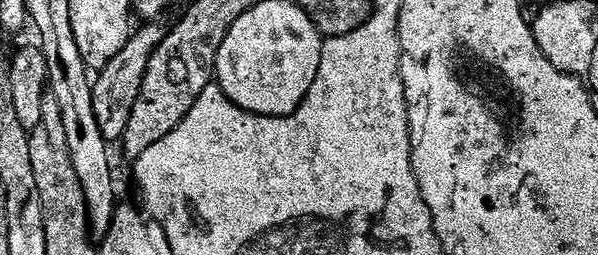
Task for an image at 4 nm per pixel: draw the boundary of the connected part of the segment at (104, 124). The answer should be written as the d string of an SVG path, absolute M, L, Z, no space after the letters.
M156 21L149 22L144 28L137 30L128 36L126 45L122 45L122 50L114 56L114 61L110 61L110 65L106 65L95 76L92 85L92 96L94 97L94 118L98 120L98 129L102 129L102 137L109 141L123 140L126 133L126 125L130 122L130 113L134 113L134 101L138 101L140 90L142 89L142 81L146 77L146 69L150 65L150 57L154 53L154 49L158 49L158 45L164 40L165 28L160 28L161 24Z

